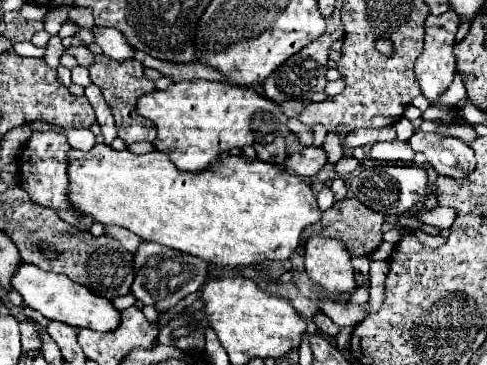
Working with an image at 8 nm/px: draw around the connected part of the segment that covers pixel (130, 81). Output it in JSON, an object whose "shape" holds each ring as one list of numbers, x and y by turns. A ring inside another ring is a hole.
{"shape":[[99,54,99,56,95,56,95,62,89,66,89,74,91,74,91,82,101,88,101,94,113,112,119,138,127,146,133,142,155,142,157,128,153,126,151,120,137,114,137,100,143,94,155,90,155,82,145,78,145,66,137,60,131,60,131,58,119,62,119,60,111,60,109,56]]}

